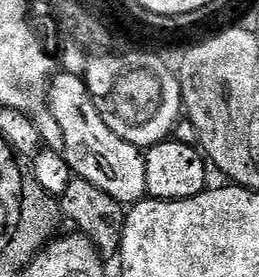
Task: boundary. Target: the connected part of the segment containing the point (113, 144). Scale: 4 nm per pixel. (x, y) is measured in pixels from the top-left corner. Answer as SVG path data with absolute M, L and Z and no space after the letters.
M65 72L57 73L48 87L46 110L62 128L63 158L68 162L75 177L94 184L94 188L102 188L106 196L114 196L114 200L121 204L144 201L148 194L148 185L141 147L124 142L114 136L110 128L106 128L106 120L102 120L98 108L94 108L83 77Z

